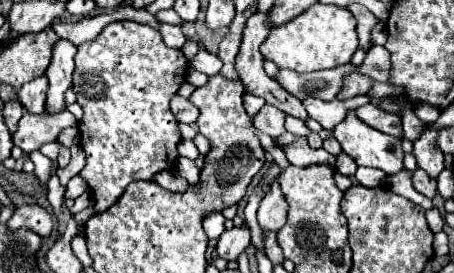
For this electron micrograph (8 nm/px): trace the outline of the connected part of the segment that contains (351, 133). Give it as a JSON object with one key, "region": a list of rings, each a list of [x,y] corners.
{"region":[[[350,111],[346,119],[334,129],[334,137],[340,141],[344,153],[348,153],[356,165],[382,169],[386,175],[394,175],[404,169],[402,163],[402,139],[380,133],[356,119]]]}

